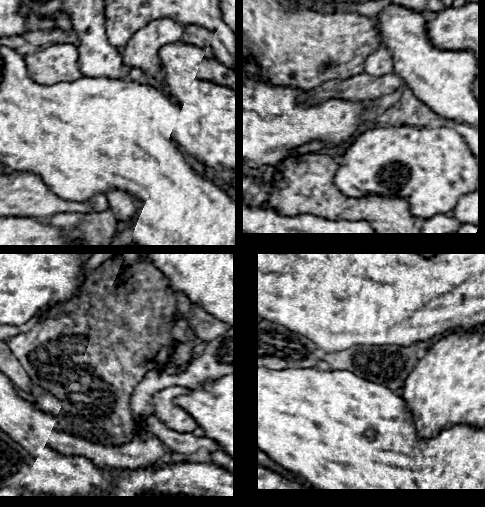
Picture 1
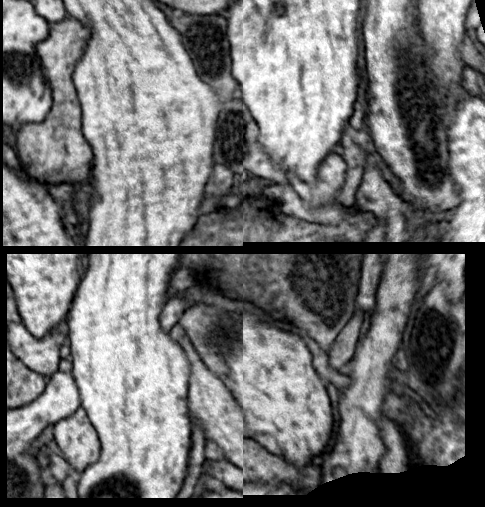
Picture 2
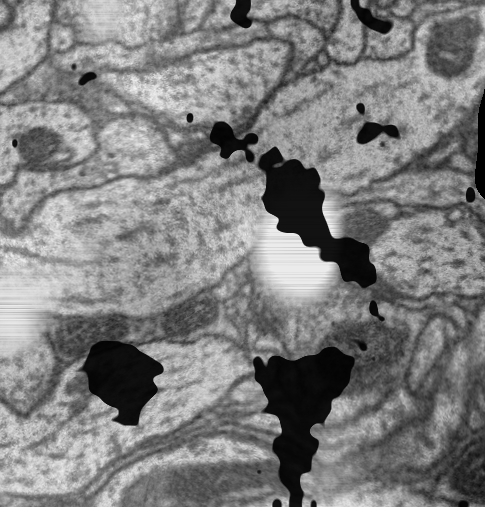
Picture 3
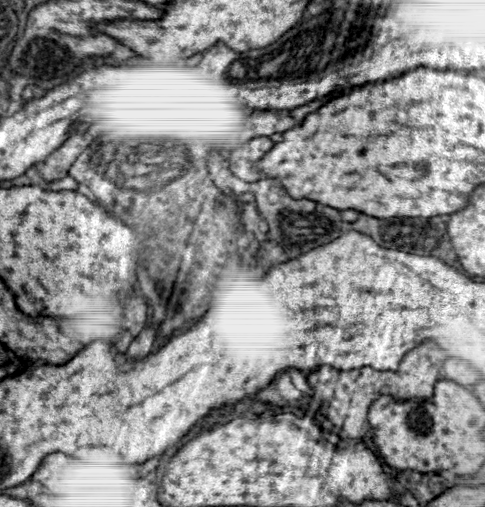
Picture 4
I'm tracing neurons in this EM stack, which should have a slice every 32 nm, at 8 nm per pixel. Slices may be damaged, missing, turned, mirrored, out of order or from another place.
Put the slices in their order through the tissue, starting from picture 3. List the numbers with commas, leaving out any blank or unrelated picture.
3, 2, 1, 4

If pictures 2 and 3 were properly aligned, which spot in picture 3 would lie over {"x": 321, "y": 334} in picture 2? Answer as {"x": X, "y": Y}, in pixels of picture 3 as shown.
{"x": 407, "y": 319}

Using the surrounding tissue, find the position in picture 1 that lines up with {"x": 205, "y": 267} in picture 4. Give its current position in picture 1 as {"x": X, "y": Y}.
{"x": 143, "y": 303}

